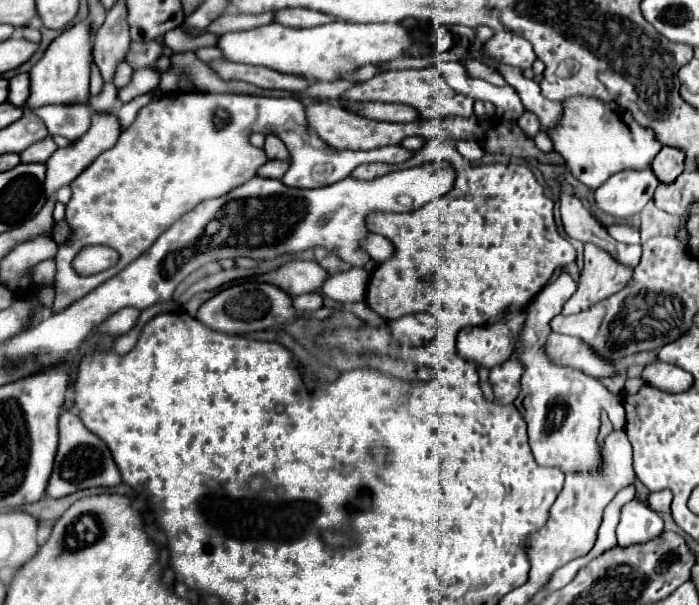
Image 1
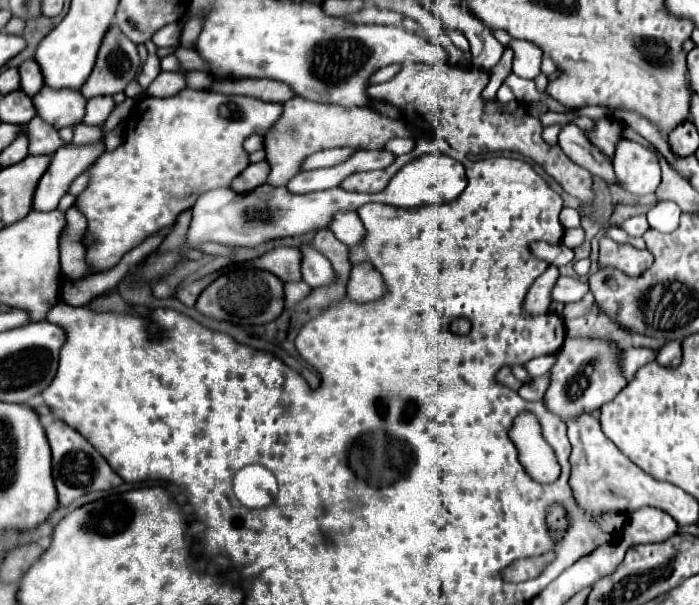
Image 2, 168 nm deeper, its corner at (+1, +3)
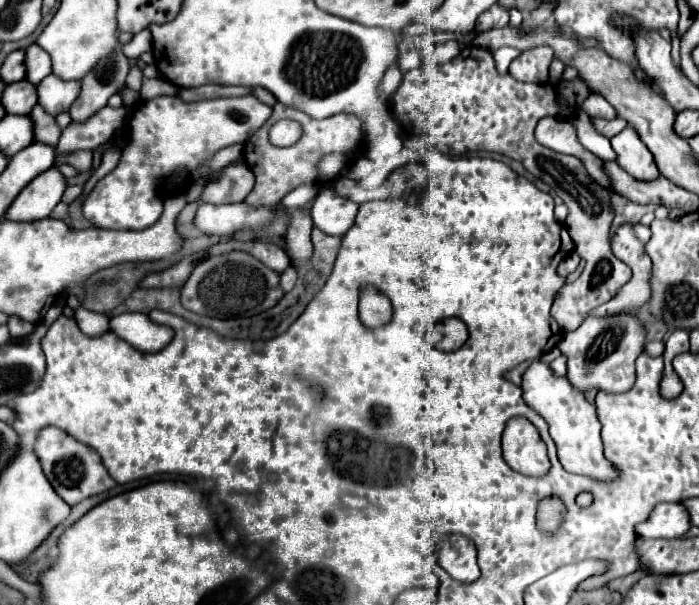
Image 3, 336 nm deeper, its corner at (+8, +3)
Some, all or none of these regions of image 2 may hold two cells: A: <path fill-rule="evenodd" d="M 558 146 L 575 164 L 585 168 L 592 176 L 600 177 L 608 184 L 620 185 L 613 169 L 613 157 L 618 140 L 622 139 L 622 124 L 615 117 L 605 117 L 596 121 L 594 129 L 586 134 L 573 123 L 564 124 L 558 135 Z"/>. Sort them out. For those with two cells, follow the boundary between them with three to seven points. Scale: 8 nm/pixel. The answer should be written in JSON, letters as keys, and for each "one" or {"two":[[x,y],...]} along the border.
{"A":{"two":[[587,134],[587,138],[590,141],[612,158]]}}

